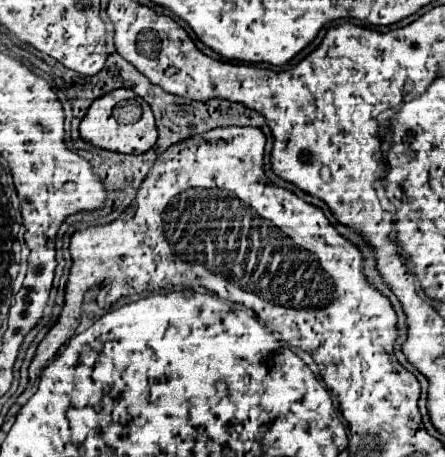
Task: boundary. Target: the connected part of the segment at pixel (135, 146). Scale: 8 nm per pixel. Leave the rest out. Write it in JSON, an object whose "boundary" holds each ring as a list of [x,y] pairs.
{"boundary":[[[119,87],[119,89],[113,89],[111,93],[105,93],[103,97],[97,97],[91,107],[87,109],[83,121],[81,121],[81,127],[79,127],[79,133],[81,133],[81,139],[95,145],[95,147],[101,147],[101,149],[107,149],[107,151],[119,151],[119,153],[145,153],[149,151],[155,141],[157,141],[157,129],[155,129],[155,119],[153,119],[153,113],[149,109],[149,105],[145,103],[143,105],[143,115],[137,123],[133,125],[123,125],[123,123],[117,123],[111,115],[113,107],[123,101],[123,99],[135,99],[137,95],[131,91],[131,89],[125,89],[125,87]]]}

